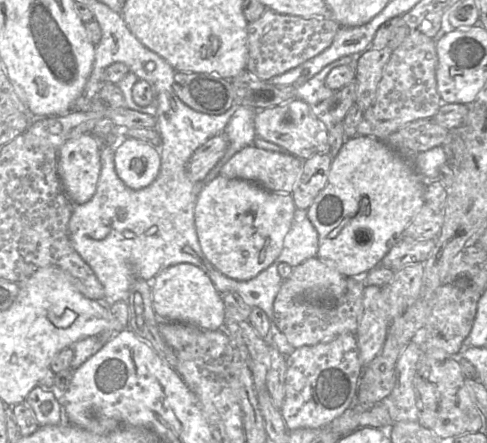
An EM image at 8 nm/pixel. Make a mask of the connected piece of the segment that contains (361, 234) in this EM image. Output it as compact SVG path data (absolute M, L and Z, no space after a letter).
M355 136L348 138L344 142L338 154L332 159L328 181L326 186L316 196L313 203L306 210L310 222L318 233L318 255L321 260L328 265L332 265L339 273L346 277L363 277L368 271L377 267L385 254L402 237L406 227L417 215L421 207L425 204L424 191L428 181L423 179L417 172L415 166L403 157L396 149L391 147L386 140L380 140L372 136Z

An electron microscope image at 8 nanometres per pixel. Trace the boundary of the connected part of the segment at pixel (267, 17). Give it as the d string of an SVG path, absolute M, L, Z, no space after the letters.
M266 9L260 18L248 23L247 26L246 70L260 80L268 80L273 76L283 74L327 49L332 44L340 27L337 22L330 18L293 16Z

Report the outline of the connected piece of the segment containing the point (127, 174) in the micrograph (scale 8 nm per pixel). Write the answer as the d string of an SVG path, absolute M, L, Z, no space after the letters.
M114 129L114 135L106 142L114 152L115 172L130 189L140 190L149 186L158 176L161 165L159 148L124 135L124 130Z

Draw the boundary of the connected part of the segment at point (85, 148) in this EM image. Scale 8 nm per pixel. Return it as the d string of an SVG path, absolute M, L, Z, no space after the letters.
M86 133L68 140L58 151L58 175L75 205L88 202L96 191L101 169L101 146L97 137Z

